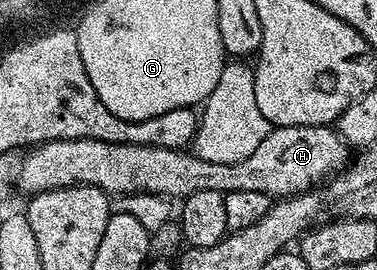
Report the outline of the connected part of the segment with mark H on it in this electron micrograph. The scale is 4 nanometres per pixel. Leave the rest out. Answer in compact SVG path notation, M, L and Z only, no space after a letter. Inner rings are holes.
M333 125L273 127L264 140L260 141L260 146L252 156L236 163L213 163L198 158L193 152L185 154L186 152L185 149L172 146L147 146L133 140L107 140L102 136L61 138L55 142L41 143L23 157L16 186L21 193L23 190L26 196L69 186L99 186L105 194L111 196L156 194L167 200L184 200L192 192L220 192L225 195L232 192L264 192L272 200L281 200L322 185L348 165L352 154L351 147L347 146Z

